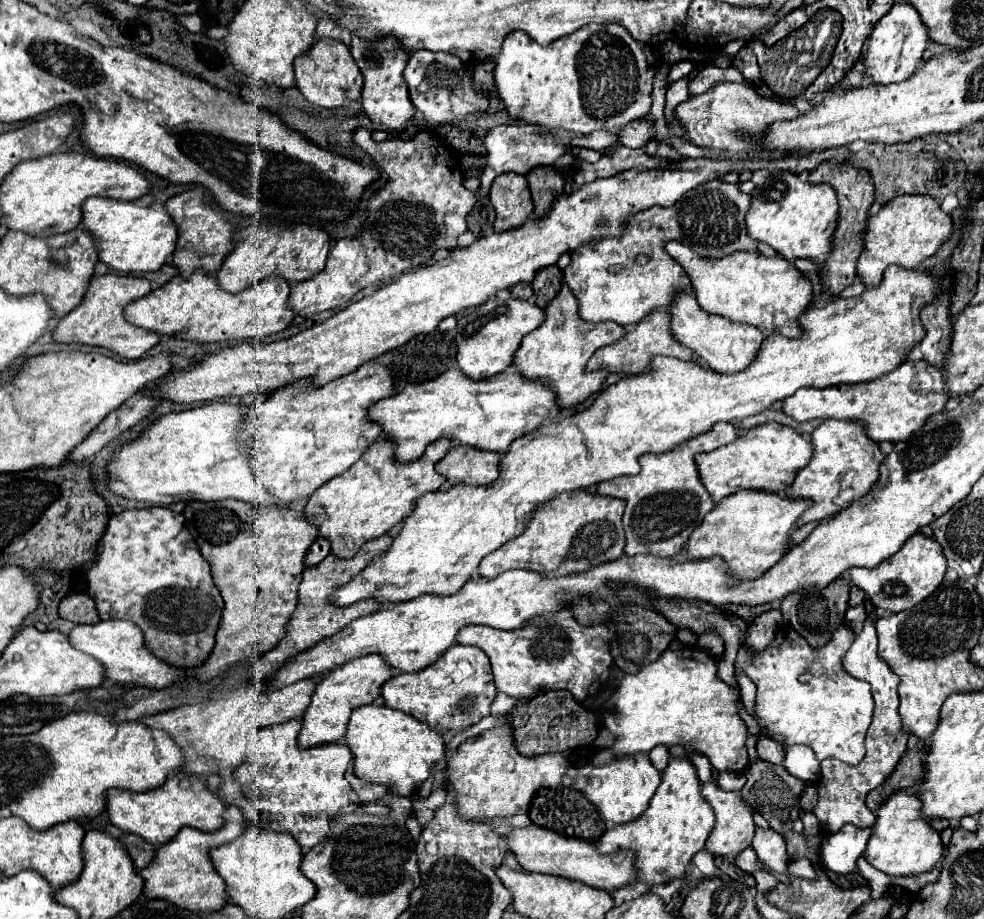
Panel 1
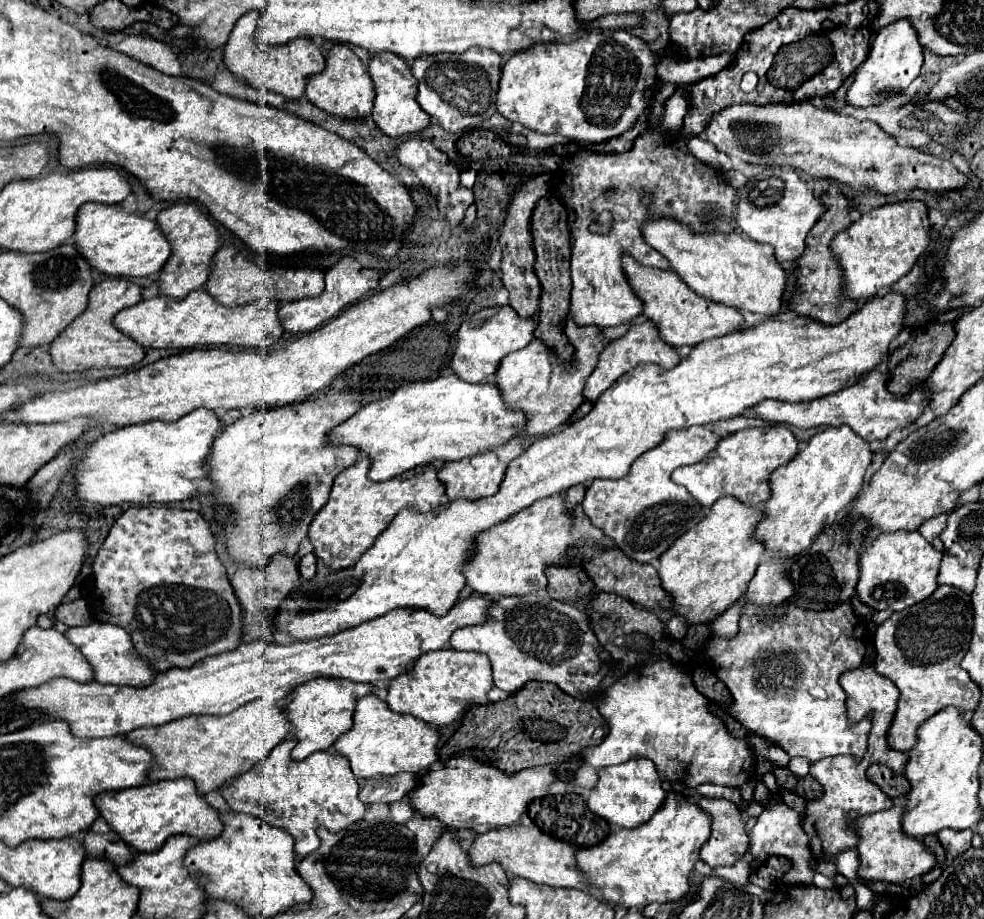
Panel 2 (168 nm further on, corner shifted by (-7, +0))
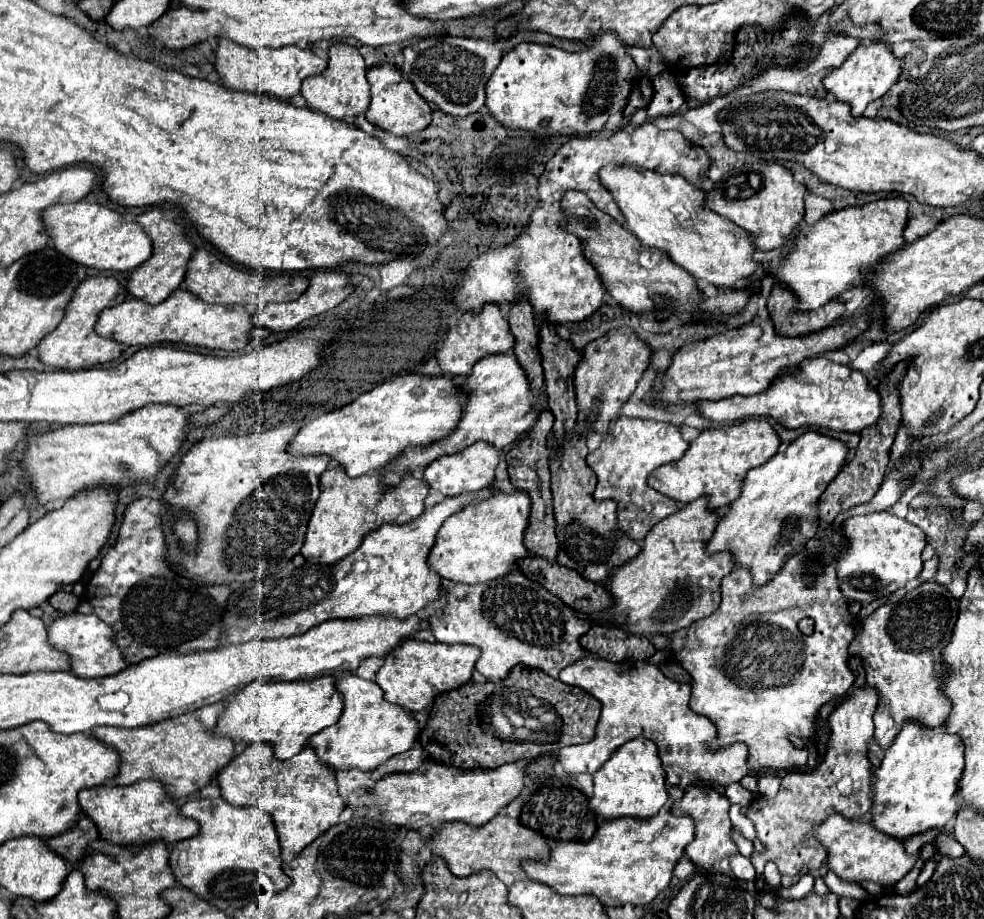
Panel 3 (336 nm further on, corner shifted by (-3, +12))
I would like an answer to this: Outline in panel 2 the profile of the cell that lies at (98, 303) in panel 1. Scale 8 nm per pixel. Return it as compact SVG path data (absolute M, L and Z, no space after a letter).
M108 278L100 284L96 284L90 290L88 298L88 308L50 344L50 356L54 366L60 372L82 372L90 368L130 368L138 364L144 358L144 350L134 342L128 340L126 334L114 328L112 318L128 308L138 304L140 298L140 288L122 278Z

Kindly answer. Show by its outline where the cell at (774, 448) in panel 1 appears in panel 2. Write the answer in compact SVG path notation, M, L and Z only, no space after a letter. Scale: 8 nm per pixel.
M784 426L746 428L718 442L712 454L698 464L680 466L672 472L672 480L684 486L702 508L710 508L720 496L732 496L748 506L762 506L768 496L768 478L782 464L790 462L798 452L798 440Z

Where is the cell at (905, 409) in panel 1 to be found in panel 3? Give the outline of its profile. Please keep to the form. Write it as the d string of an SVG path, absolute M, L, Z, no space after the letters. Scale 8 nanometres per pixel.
M816 358L804 360L804 364L800 364L800 372L784 374L774 380L768 392L754 396L730 396L718 402L702 402L700 412L702 416L716 422L772 416L786 428L814 426L842 432L862 432L864 428L870 428L878 422L882 414L882 398L860 370L854 370L848 364Z

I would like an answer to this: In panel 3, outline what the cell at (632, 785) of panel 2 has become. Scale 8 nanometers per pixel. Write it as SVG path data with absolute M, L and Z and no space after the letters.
M636 738L620 746L612 758L594 774L594 796L590 798L590 808L604 816L606 820L632 816L650 818L668 800L668 788L664 780L664 770L656 752L656 744L648 738Z

